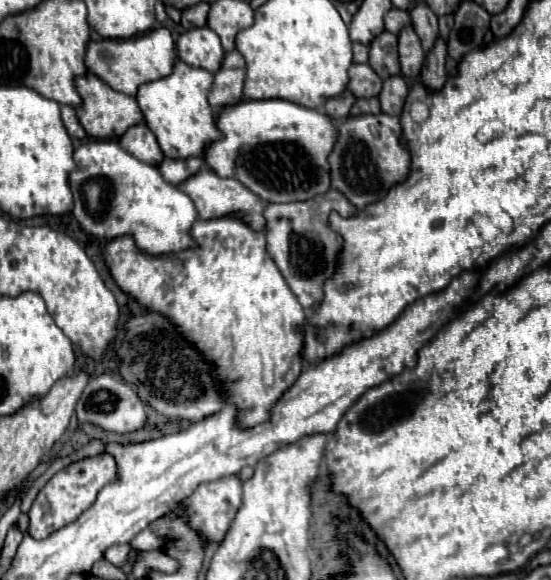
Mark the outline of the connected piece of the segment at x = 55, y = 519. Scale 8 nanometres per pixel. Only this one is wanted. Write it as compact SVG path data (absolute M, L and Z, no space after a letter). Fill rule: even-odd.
M104 452L104 454L98 454L98 456L92 456L92 458L84 458L84 460L78 460L74 464L70 464L68 468L56 472L48 482L46 486L38 492L30 512L28 512L28 518L30 518L30 528L28 528L28 534L36 540L42 540L46 536L50 536L52 532L72 524L84 510L88 510L94 502L96 502L96 496L98 492L114 482L118 476L118 468L116 468L116 460Z

